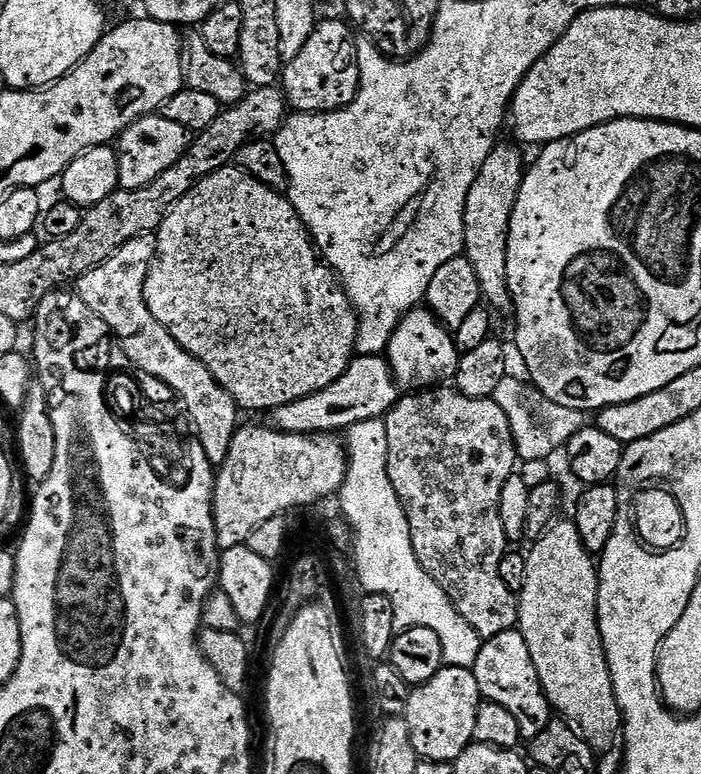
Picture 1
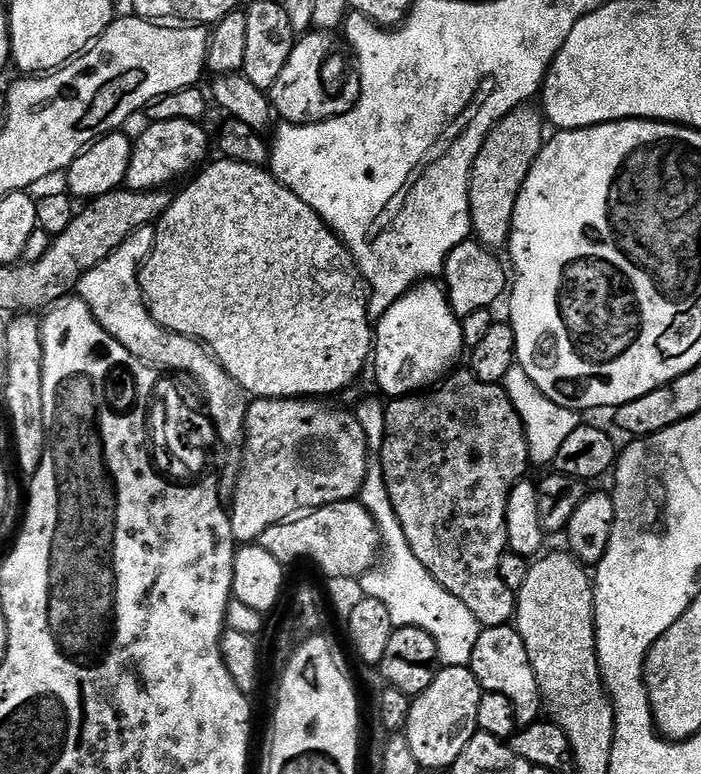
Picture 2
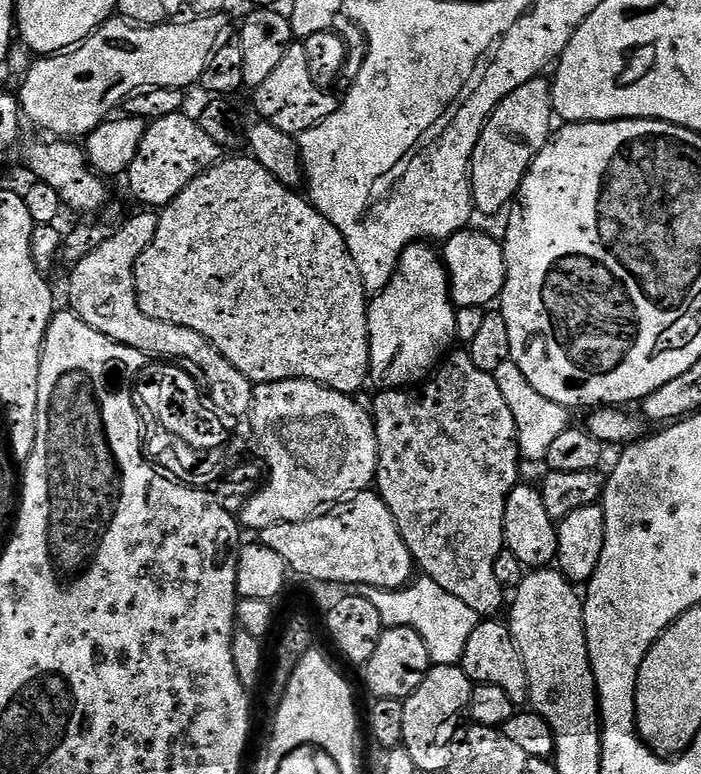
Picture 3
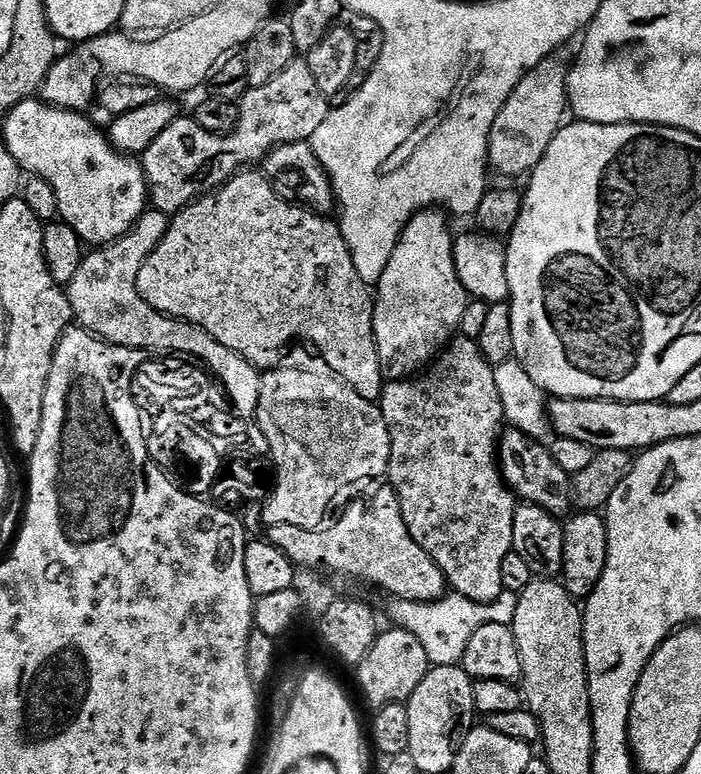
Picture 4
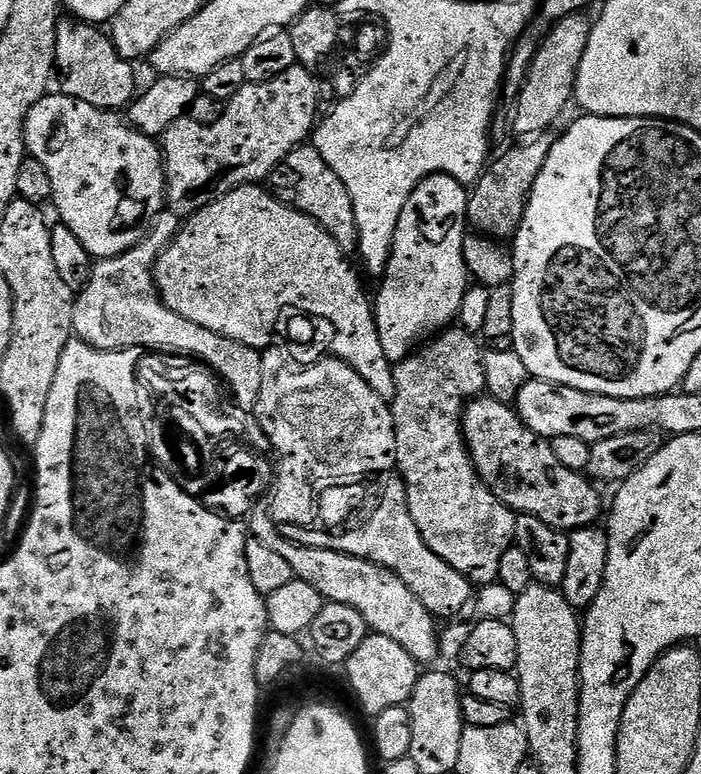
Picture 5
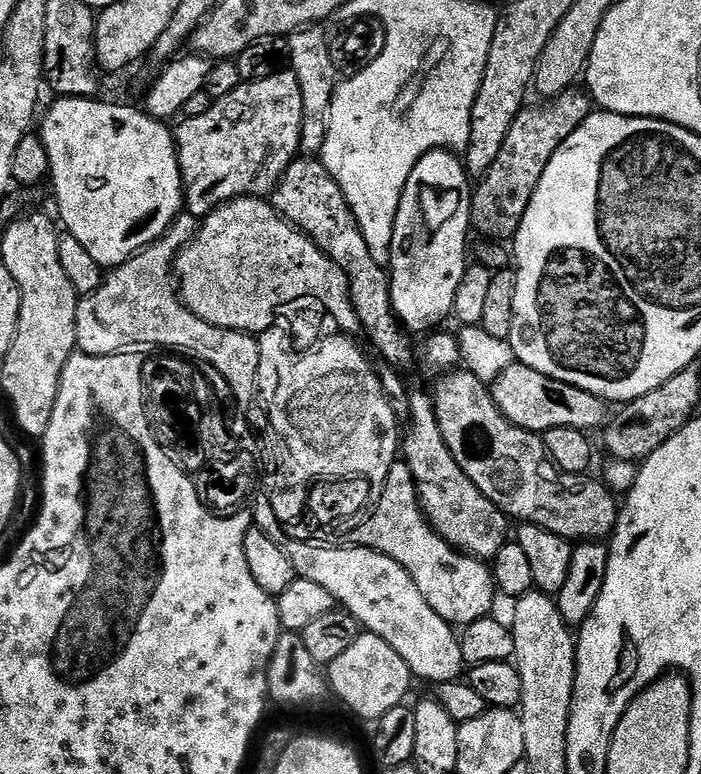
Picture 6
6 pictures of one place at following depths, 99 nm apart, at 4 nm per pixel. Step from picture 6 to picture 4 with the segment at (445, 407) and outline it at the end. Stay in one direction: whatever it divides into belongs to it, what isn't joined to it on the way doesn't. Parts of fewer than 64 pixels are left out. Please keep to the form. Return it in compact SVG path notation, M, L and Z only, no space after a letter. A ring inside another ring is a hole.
M515 430L505 431L498 441L498 459L500 473L504 476L505 484L512 489L513 496L523 503L542 506L542 510L557 518L569 515L574 504L572 481L568 472L554 462L551 451L541 441L532 440Z

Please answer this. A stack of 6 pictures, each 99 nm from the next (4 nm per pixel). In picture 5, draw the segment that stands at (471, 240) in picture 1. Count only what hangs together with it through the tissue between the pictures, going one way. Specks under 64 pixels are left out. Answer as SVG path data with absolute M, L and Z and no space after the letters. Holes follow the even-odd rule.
M573 14L564 16L561 20L551 25L552 33L543 41L539 41L532 64L528 68L528 76L520 91L520 96L514 102L516 117L512 120L512 128L520 135L520 138L536 138L549 131L548 127L564 112L564 107L573 103L576 95L576 79L578 78L578 66L582 66L582 54L586 54L586 42L592 33L593 21L587 20L587 15Z

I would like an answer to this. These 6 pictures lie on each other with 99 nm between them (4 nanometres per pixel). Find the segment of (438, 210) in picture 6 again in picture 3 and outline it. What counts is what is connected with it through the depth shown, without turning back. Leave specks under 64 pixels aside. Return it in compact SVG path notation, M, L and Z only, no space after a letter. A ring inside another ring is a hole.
M424 242L411 244L400 256L396 272L384 291L373 295L368 306L368 337L372 366L370 376L388 390L419 386L439 369L449 355L456 340L456 313L452 303L452 290L448 282L448 270L439 251Z

